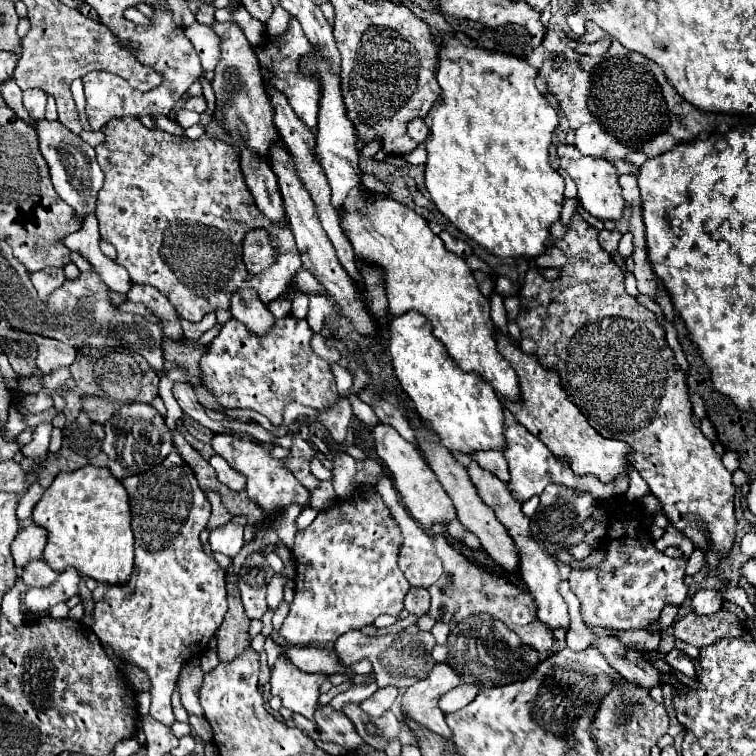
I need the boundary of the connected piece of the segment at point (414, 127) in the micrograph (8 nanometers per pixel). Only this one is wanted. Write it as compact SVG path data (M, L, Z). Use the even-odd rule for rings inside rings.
M412 120L408 126L408 134L416 140L416 142L424 142L428 136L428 126L424 124L424 120Z

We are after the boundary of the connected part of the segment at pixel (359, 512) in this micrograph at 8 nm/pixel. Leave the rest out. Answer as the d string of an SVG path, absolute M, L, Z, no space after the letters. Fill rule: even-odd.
M378 494L372 498L354 496L346 502L334 504L328 510L322 510L304 532L296 534L296 544L292 548L298 574L294 578L296 598L290 604L290 614L280 628L280 634L286 638L286 642L294 646L308 646L318 642L328 644L336 642L344 632L374 624L380 614L398 616L398 612L404 608L402 600L408 592L408 582L402 570L398 570L400 544L400 528Z

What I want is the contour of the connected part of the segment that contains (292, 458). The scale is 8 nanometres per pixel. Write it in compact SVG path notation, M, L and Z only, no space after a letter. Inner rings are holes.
M298 432L294 436L290 454L286 458L282 458L284 466L294 474L294 478L304 484L308 490L316 490L320 486L320 480L310 472L310 460L316 456L314 446L302 438L302 434Z

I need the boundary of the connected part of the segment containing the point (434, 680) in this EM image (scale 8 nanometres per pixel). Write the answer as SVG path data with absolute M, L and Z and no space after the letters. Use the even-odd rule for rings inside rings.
M436 664L428 678L410 686L402 696L404 720L416 722L424 730L430 730L442 738L450 738L450 728L444 720L442 710L438 708L438 700L444 692L456 688L458 684L460 678L450 666Z

